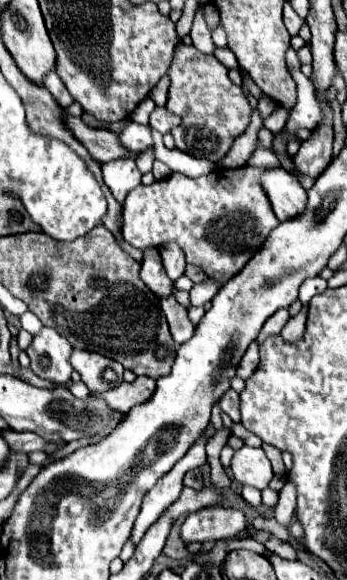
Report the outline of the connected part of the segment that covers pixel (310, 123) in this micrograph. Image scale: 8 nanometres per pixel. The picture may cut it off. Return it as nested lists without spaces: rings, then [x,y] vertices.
[[[292,45],[286,51],[286,63],[288,63],[290,75],[296,79],[296,85],[298,85],[298,103],[290,109],[288,121],[286,121],[284,129],[280,131],[280,135],[284,139],[294,137],[296,129],[300,129],[300,127],[306,127],[312,131],[314,127],[318,127],[318,123],[322,119],[322,111],[314,97],[314,87],[312,87],[310,79],[300,71],[300,61],[298,61],[296,49]]]

